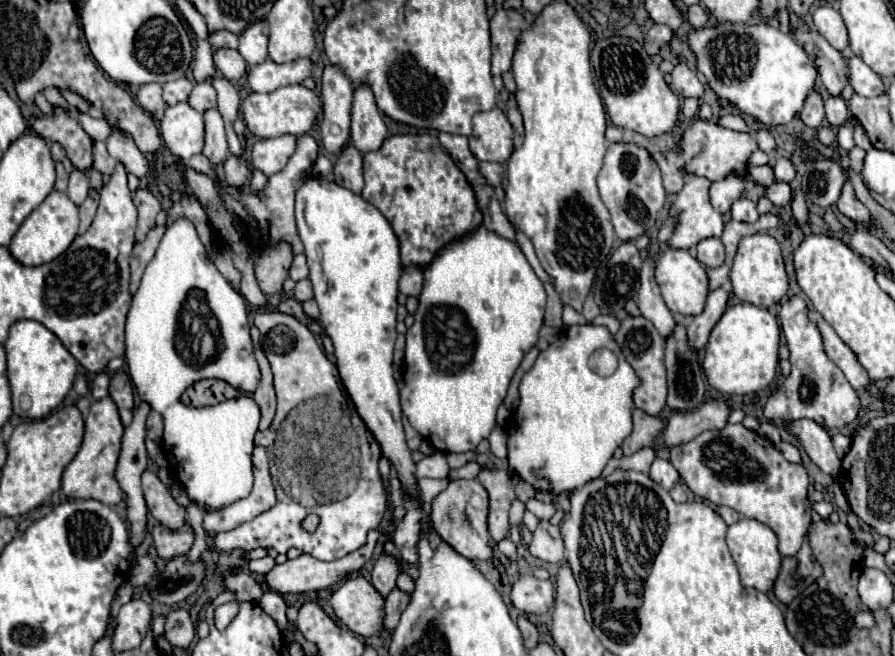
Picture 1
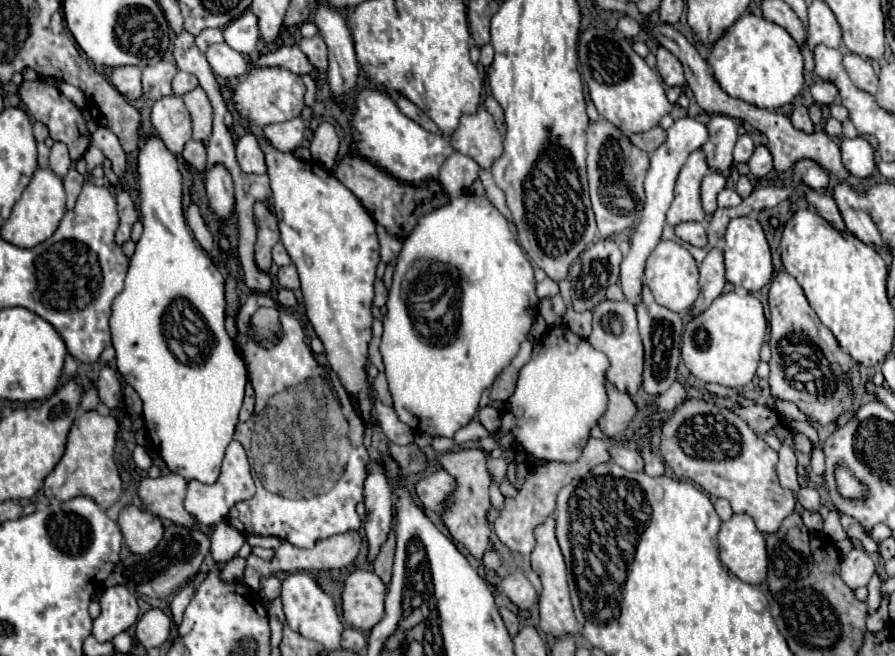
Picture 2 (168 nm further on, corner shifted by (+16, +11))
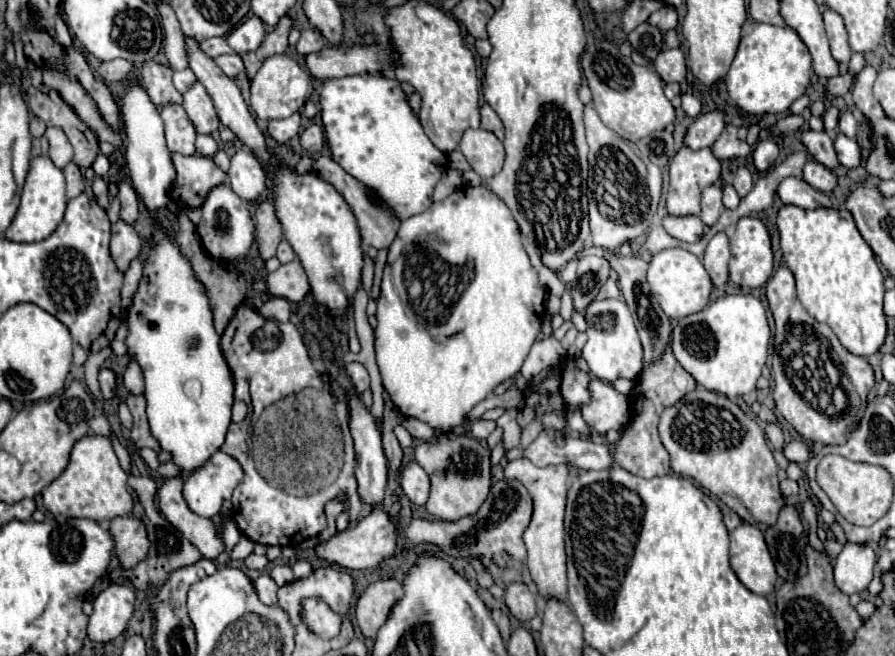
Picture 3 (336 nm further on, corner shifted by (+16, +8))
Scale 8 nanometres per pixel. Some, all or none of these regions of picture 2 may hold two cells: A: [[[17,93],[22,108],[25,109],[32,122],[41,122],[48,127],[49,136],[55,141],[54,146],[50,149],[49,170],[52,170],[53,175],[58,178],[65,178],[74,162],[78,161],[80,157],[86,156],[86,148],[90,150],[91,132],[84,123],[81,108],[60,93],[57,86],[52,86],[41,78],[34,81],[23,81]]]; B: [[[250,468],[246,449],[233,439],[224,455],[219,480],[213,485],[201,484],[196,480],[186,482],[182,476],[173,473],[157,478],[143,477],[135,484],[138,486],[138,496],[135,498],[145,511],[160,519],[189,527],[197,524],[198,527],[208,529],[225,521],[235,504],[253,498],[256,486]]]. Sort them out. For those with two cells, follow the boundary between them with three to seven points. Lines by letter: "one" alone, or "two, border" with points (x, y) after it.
A: two, border (55, 142), (59, 141), (64, 144), (73, 163)
B: two, border (188, 482), (182, 505), (195, 523)

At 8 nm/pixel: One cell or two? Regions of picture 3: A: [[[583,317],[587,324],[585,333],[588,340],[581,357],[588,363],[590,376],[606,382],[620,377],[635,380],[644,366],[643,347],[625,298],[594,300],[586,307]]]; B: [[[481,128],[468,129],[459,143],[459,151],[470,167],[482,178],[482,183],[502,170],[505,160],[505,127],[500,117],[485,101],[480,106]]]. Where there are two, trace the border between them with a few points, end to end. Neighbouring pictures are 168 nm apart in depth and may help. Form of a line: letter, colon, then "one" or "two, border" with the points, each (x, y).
A: one
B: two, border (480, 128), (489, 130), (502, 141)

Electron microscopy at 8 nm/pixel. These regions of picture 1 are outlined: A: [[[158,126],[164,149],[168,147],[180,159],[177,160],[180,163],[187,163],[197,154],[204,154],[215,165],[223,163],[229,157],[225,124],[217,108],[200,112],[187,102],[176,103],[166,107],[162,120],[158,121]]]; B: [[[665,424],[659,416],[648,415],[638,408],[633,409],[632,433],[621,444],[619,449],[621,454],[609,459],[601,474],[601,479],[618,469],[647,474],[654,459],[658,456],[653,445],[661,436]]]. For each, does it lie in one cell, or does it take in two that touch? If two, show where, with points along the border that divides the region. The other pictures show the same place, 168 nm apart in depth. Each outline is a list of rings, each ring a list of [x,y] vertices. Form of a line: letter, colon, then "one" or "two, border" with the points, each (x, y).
A: two, border (203, 112), (204, 144), (201, 150), (202, 153)
B: two, border (652, 446), (644, 446), (627, 455), (621, 454)

